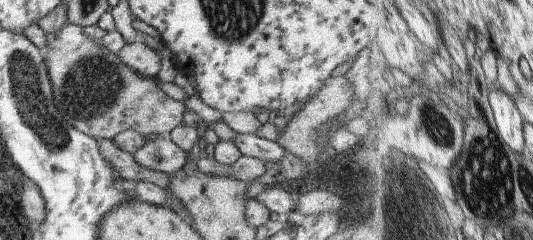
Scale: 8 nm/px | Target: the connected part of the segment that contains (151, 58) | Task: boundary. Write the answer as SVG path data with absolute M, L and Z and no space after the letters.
M137 39L131 44L123 46L116 54L119 60L126 64L133 72L144 77L158 76L161 70L161 57L142 39Z

